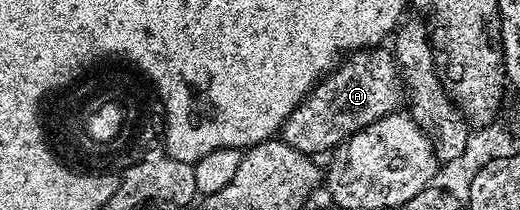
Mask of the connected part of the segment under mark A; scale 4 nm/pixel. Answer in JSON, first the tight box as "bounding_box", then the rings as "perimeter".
{"bounding_box":[280,46,404,158],"perimeter":[[[386,46],[362,48],[359,52],[349,53],[337,67],[327,72],[321,81],[315,84],[314,89],[294,107],[292,114],[288,114],[288,118],[282,123],[280,139],[292,146],[292,150],[300,150],[311,158],[317,157],[317,152],[329,153],[352,134],[364,130],[364,126],[372,126],[372,122],[376,122],[380,117],[399,111],[398,99],[401,96],[403,99],[404,89],[393,51]]]}

